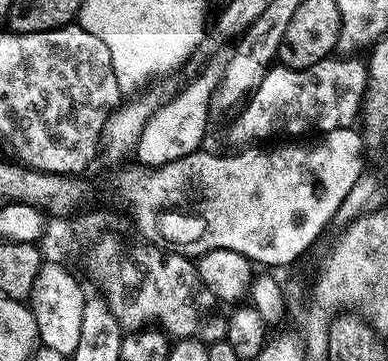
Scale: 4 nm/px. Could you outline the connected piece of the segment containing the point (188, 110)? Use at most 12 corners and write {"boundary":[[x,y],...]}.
{"boundary":[[207,63],[149,115],[135,148],[161,167],[198,150],[227,63]]}

